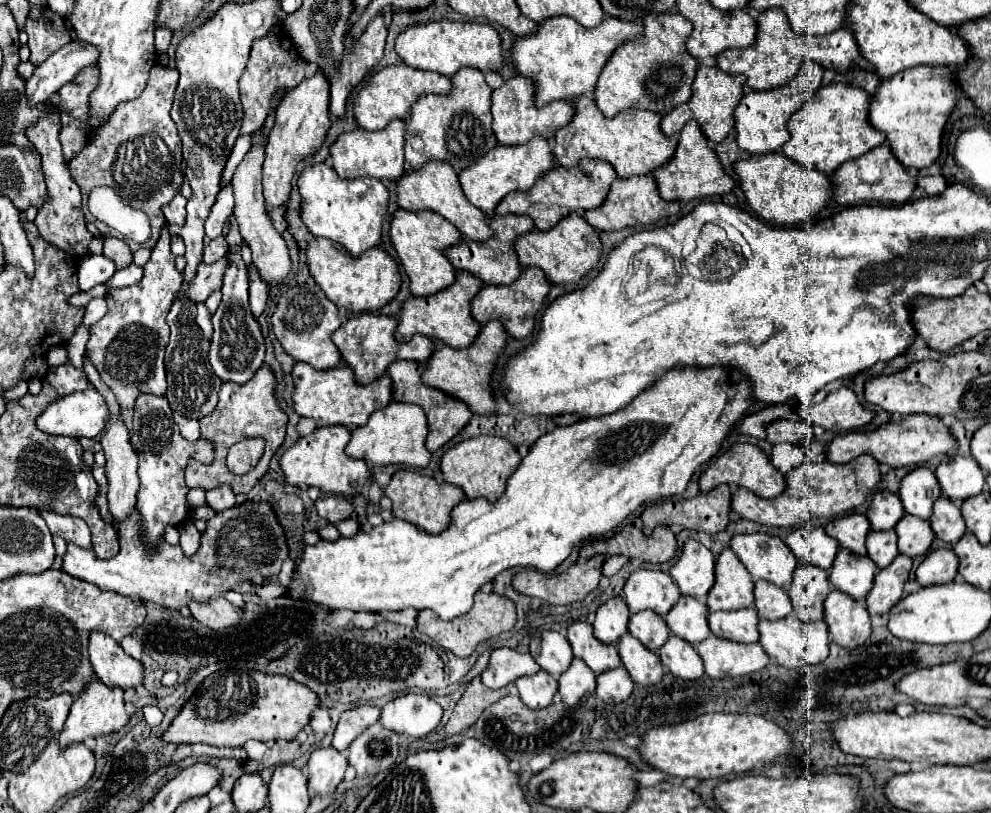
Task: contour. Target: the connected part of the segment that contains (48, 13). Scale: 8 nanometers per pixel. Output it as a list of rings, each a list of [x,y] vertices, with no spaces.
[[[46,8],[36,20],[28,16],[24,30],[28,34],[30,62],[36,66],[42,64],[52,52],[70,42],[68,30],[64,28],[64,18],[56,16],[50,8]]]

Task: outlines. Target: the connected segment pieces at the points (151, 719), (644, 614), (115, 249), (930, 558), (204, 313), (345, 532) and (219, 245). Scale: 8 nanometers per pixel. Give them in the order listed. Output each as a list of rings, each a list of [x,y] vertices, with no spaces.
[[[144,706],[142,712],[144,712],[144,720],[146,720],[150,726],[156,726],[158,722],[162,722],[162,712],[160,712],[156,706]]]
[[[642,610],[632,614],[628,620],[628,632],[652,652],[656,652],[670,636],[670,630],[662,620],[662,616],[658,616],[652,610]]]
[[[112,236],[104,238],[104,256],[114,260],[118,270],[132,264],[132,252],[130,252],[128,244],[124,240],[118,240],[118,238],[112,238]]]
[[[938,548],[926,554],[922,564],[916,568],[916,580],[922,586],[936,582],[952,582],[958,572],[956,554],[948,548]]]
[[[196,304],[197,306],[197,316],[196,322],[198,322],[198,326],[202,328],[202,332],[204,332],[204,336],[210,340],[212,338],[212,322],[210,322],[210,312],[208,312],[208,308],[206,308],[206,304]]]
[[[348,518],[348,520],[338,522],[338,524],[336,524],[336,528],[338,528],[338,532],[340,532],[342,536],[354,536],[354,534],[360,530],[360,524],[358,524],[358,522],[354,522],[352,518]]]
[[[219,236],[211,240],[211,242],[204,247],[203,261],[206,264],[212,264],[226,255],[229,246],[223,236]]]

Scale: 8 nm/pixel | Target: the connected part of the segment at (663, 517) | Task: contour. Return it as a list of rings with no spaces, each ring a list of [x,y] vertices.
[[[726,484],[722,486],[716,486],[714,490],[706,492],[706,494],[698,494],[694,498],[688,498],[688,500],[668,500],[668,502],[658,502],[658,504],[652,504],[652,506],[646,506],[644,512],[640,514],[642,518],[642,532],[644,534],[652,534],[652,528],[658,526],[658,524],[664,524],[664,526],[672,526],[672,524],[678,524],[682,528],[690,528],[690,530],[700,530],[700,532],[708,532],[708,534],[714,534],[714,532],[720,532],[728,526],[730,518],[730,500],[732,500],[732,492]]]

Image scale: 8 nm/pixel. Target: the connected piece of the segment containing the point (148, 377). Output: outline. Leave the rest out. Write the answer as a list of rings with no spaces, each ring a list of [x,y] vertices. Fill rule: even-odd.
[[[162,226],[160,240],[152,250],[150,260],[144,266],[144,276],[130,288],[110,290],[106,294],[108,312],[90,328],[88,354],[102,380],[112,388],[120,408],[134,408],[140,394],[162,396],[166,392],[164,350],[168,344],[166,314],[180,290],[182,274],[174,268],[174,256],[170,252],[168,226]]]

